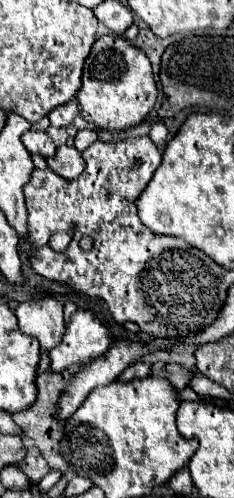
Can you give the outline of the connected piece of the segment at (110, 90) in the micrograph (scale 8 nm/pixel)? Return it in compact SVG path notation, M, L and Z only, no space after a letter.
M114 34L98 38L92 44L92 52L84 64L82 86L76 94L84 120L88 120L100 130L128 130L142 124L148 118L150 110L156 104L156 96L158 90L150 68L150 60L140 48Z

